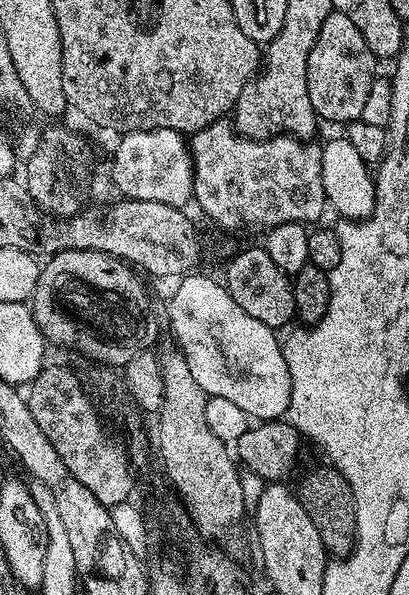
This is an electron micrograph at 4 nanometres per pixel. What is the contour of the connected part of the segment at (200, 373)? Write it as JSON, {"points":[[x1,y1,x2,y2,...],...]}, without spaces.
{"points":[[194,276,180,279,176,283,180,284,176,286,175,293,171,296,171,332,175,335,174,343,189,362,189,370,193,373,193,378,197,378,197,386,201,386,208,396,220,396,229,402,234,402,236,406,241,406,241,410,245,410,248,417,254,418,256,421,262,422,286,417,287,407,291,401,291,379,289,378,289,366,283,357,283,345,280,337,275,337,278,336,276,329,265,326,265,322,257,322,257,318,249,318,249,314,245,314,245,310,241,310,241,306,237,306,237,302,233,302,233,298,220,281,218,284,211,276]]}

